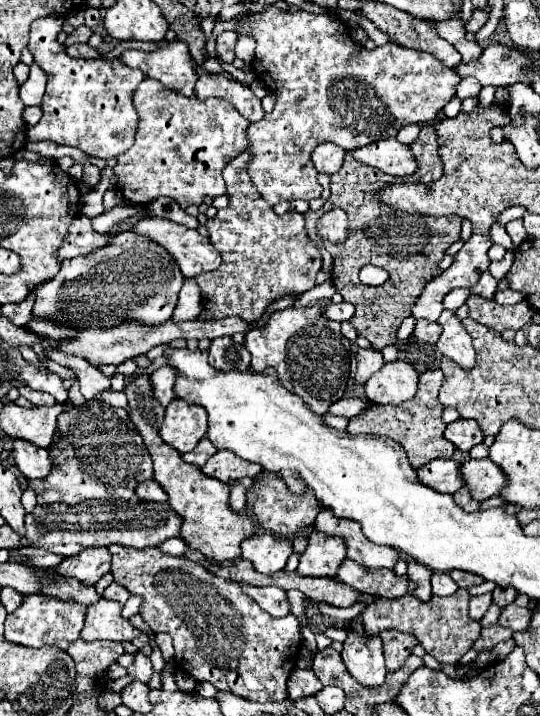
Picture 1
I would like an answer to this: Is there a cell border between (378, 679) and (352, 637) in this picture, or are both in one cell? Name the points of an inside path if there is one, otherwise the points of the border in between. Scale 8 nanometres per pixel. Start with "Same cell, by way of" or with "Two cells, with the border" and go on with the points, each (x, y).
Same cell, by way of (351, 653), (356, 642)

